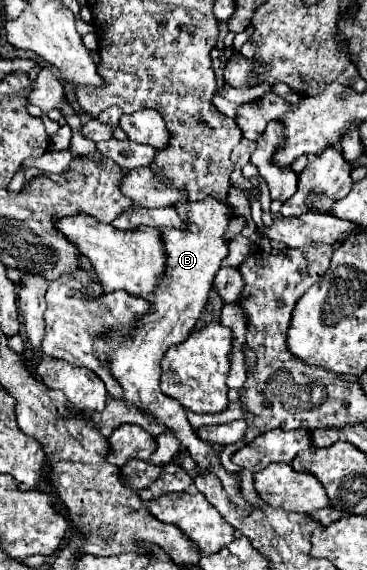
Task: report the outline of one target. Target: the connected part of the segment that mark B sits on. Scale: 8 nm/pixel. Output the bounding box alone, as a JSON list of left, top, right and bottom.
[94,198,240,496]

